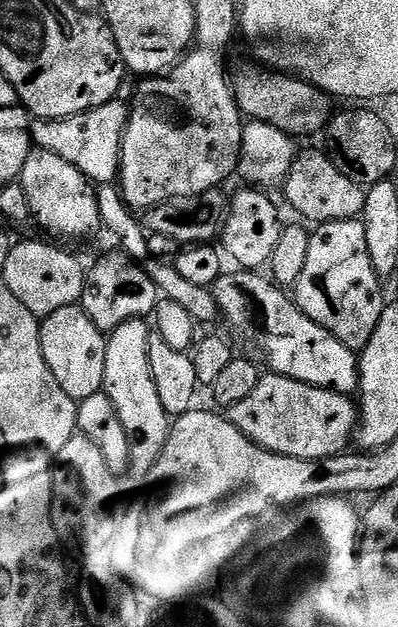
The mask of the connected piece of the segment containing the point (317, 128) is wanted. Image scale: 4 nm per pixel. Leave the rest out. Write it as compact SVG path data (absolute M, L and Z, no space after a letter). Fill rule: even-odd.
M246 63L243 67L233 68L232 86L238 107L243 116L258 120L282 130L288 136L321 134L330 122L332 109L331 96L312 86L307 80L297 75L283 73L277 69L265 71L254 63Z

